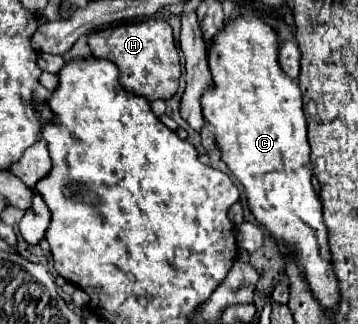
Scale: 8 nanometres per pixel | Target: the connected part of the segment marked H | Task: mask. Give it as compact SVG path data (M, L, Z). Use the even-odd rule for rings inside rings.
M145 18L139 22L127 22L109 26L87 36L87 44L95 58L105 58L117 64L119 68L119 82L121 86L131 92L153 100L169 100L175 96L181 76L179 54L173 40L173 30L165 20Z

